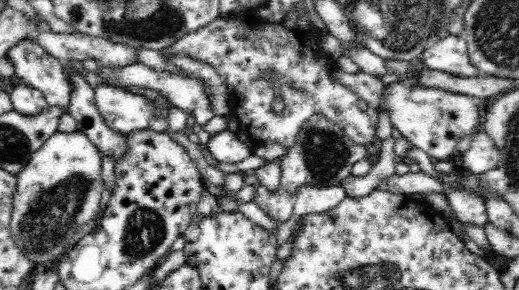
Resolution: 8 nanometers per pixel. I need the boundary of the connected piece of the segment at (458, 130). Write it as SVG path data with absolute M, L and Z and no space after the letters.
M398 82L398 83L393 83L389 85L389 88L385 85L384 88L384 101L382 102L382 106L379 108L383 108L383 111L387 109L389 111L390 115L390 121L392 122L392 125L394 128L396 128L402 136L404 136L411 144L414 144L417 148L421 148L421 150L424 150L431 158L433 161L440 160L444 161L453 154L456 150L456 146L458 144L458 141L469 134L474 134L477 130L480 128L480 124L482 122L482 117L481 117L481 109L483 108L485 102L483 100L479 100L478 97L471 97L471 96L465 96L465 94L458 94L458 93L451 93L448 91L443 91L442 89L426 89L426 88L408 88L407 86L403 85L403 83Z

